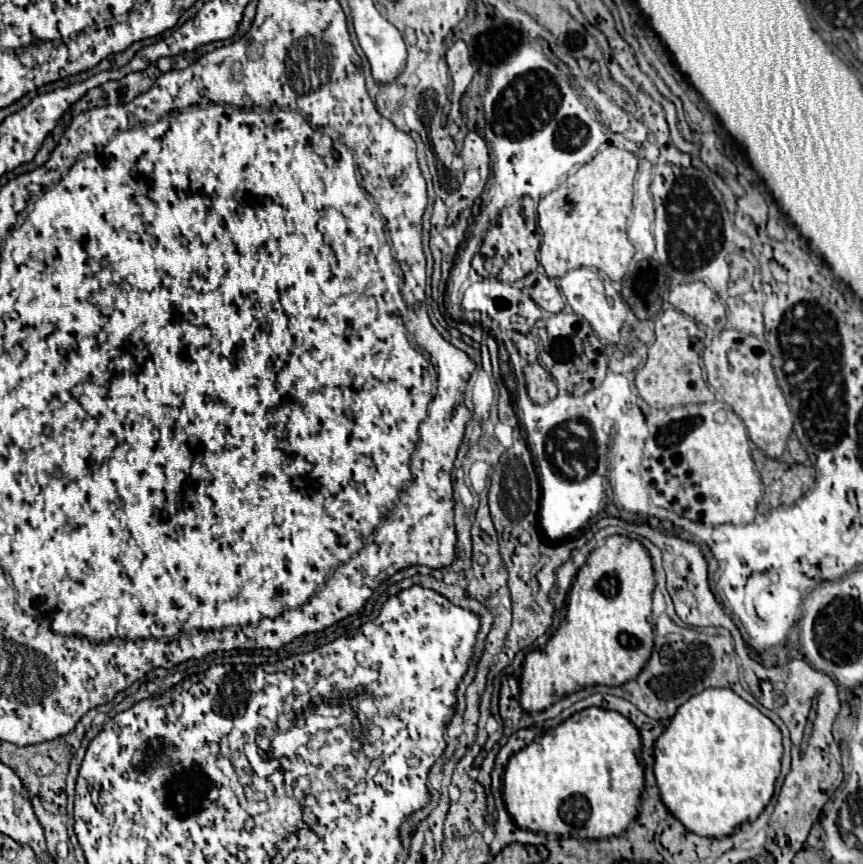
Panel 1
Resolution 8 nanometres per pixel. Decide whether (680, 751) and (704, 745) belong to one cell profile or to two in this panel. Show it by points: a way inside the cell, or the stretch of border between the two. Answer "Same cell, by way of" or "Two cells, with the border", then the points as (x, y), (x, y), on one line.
Same cell, by way of (692, 749)

